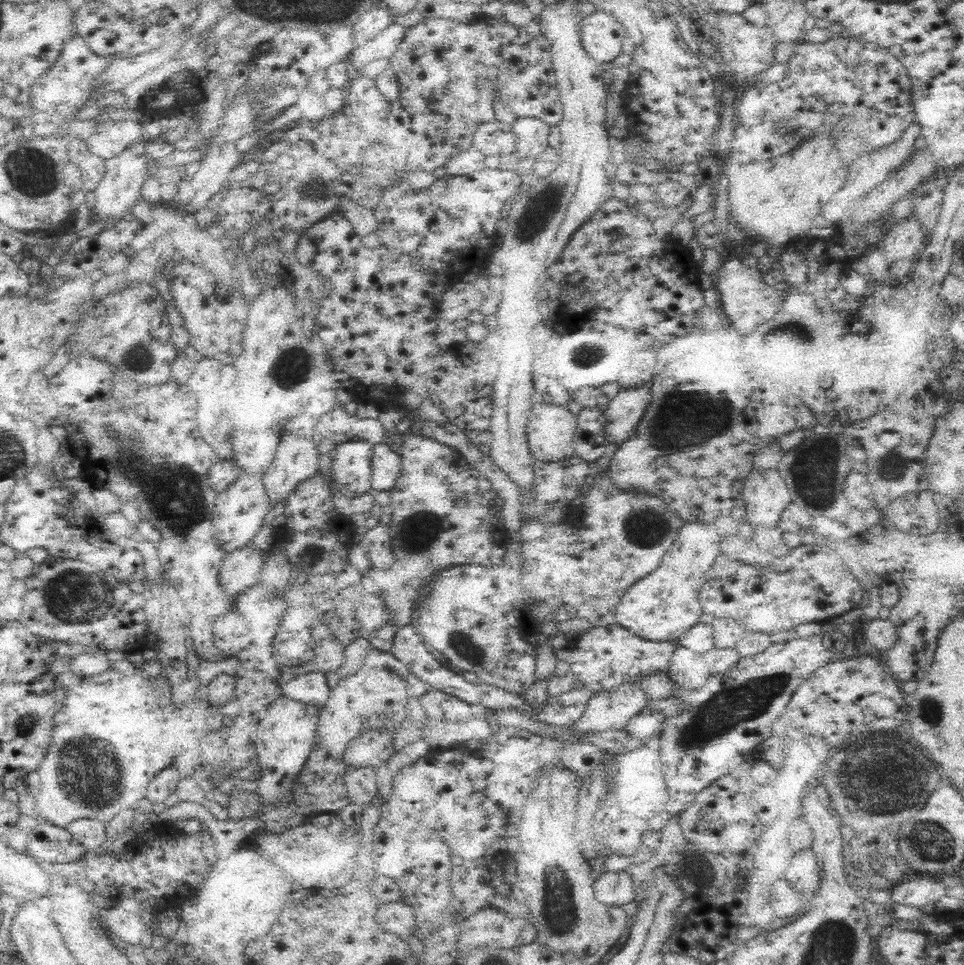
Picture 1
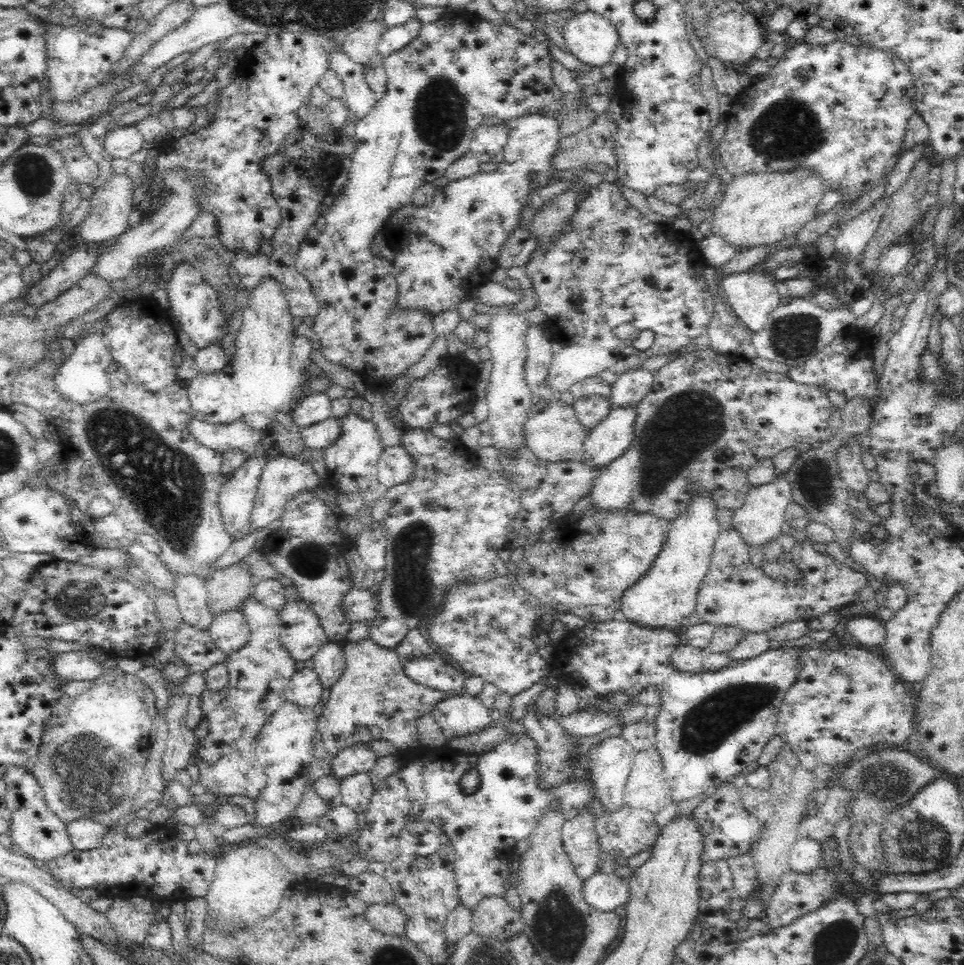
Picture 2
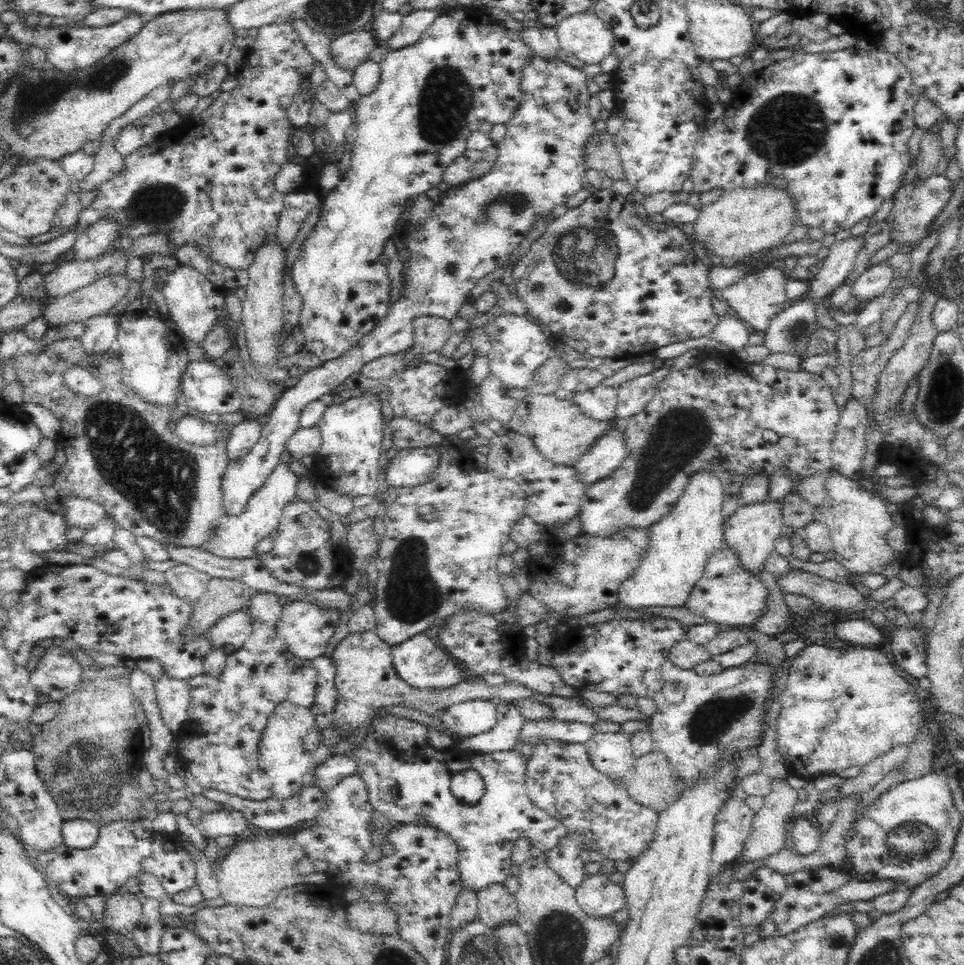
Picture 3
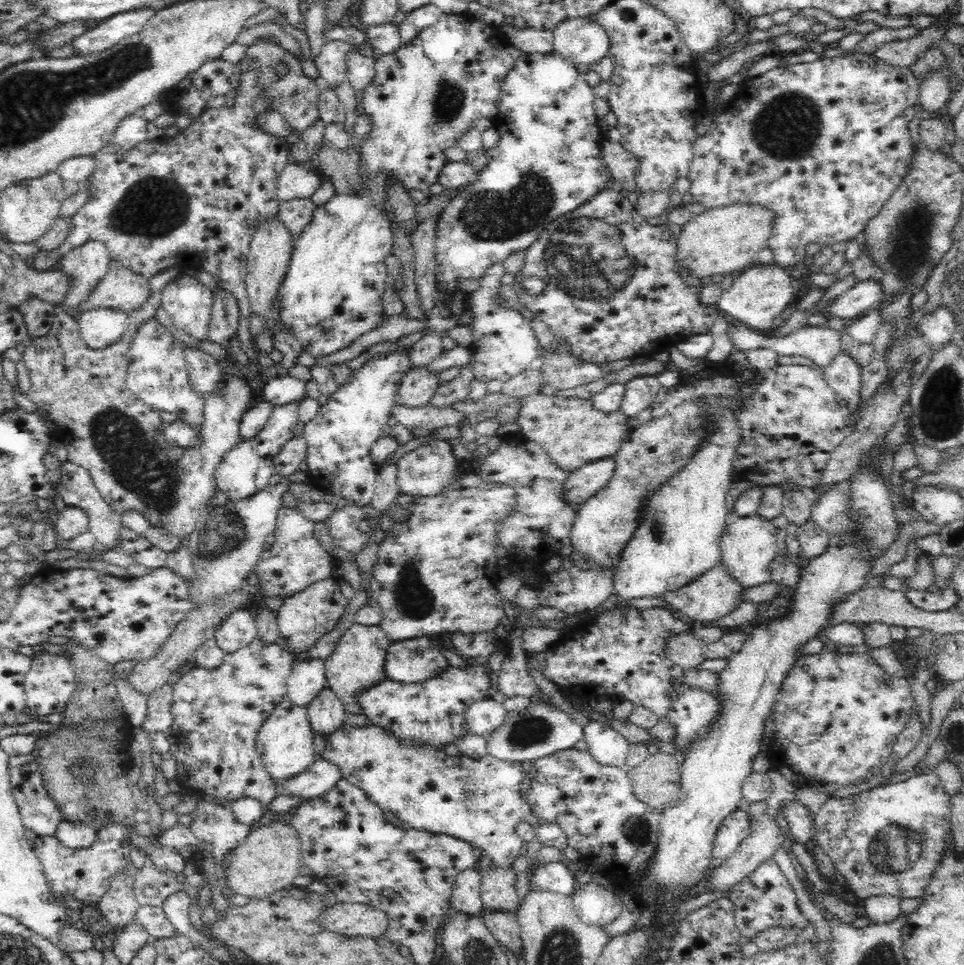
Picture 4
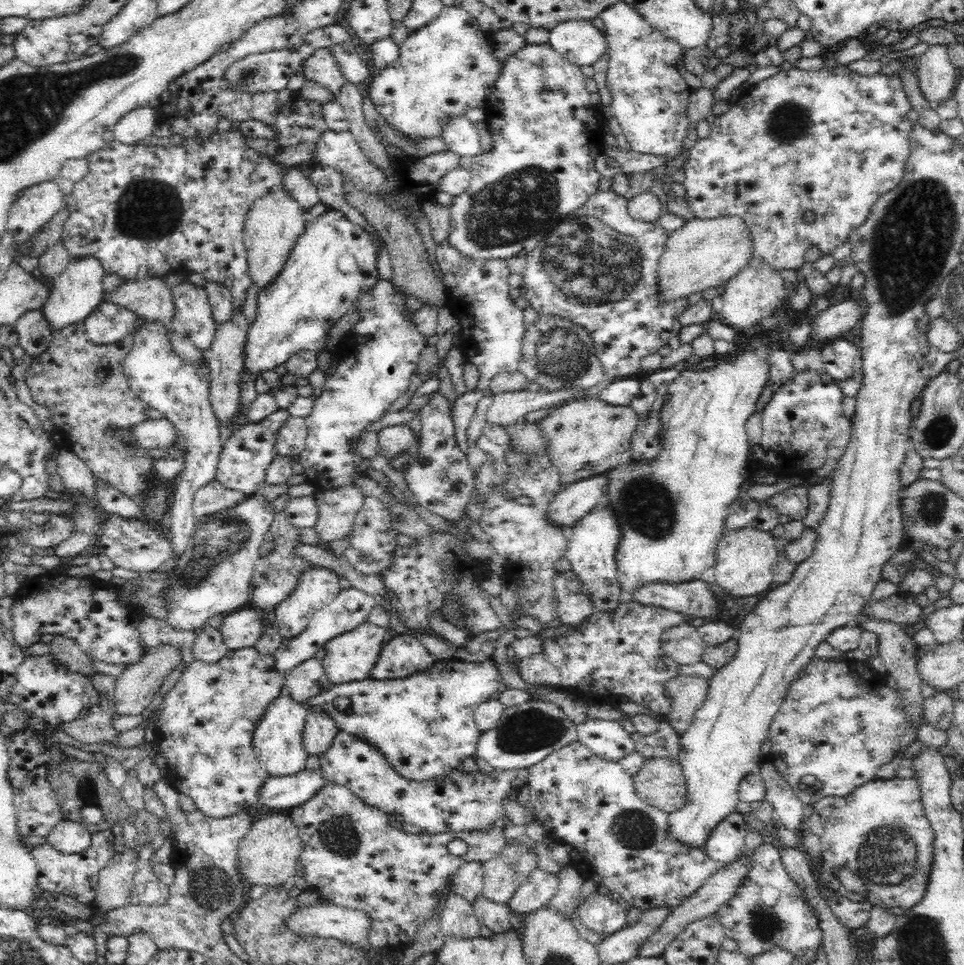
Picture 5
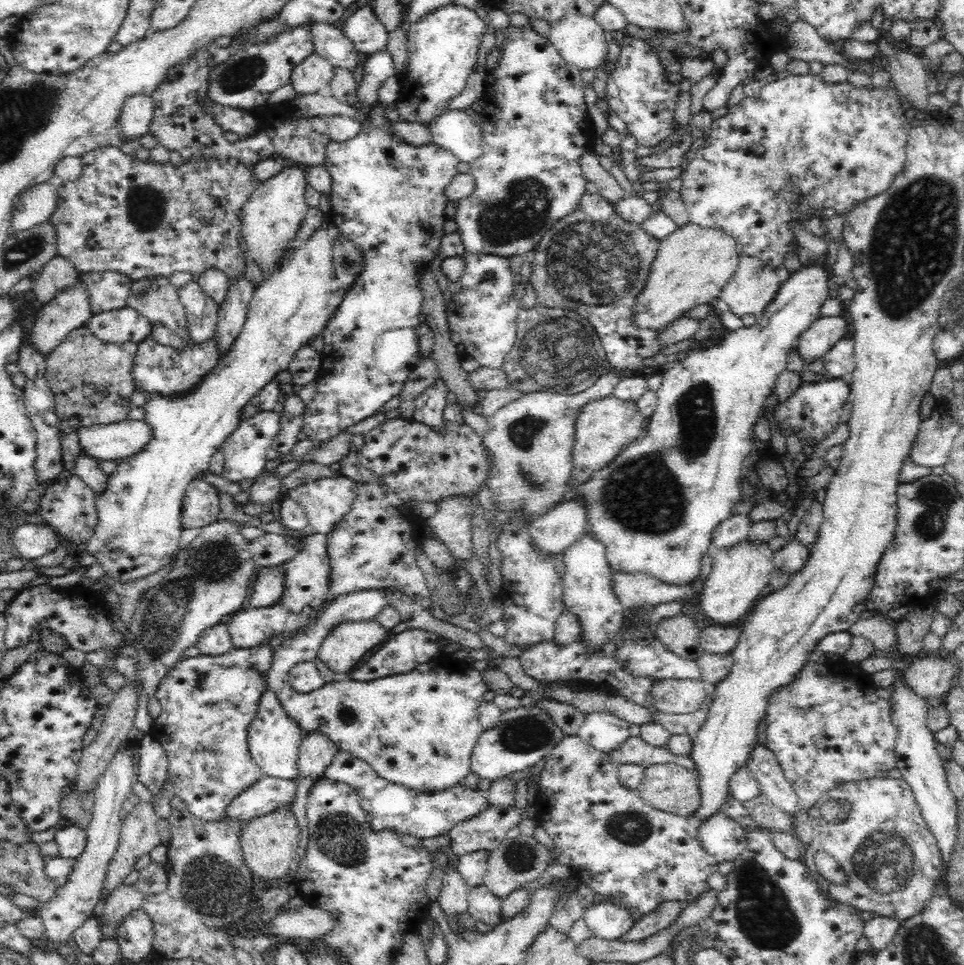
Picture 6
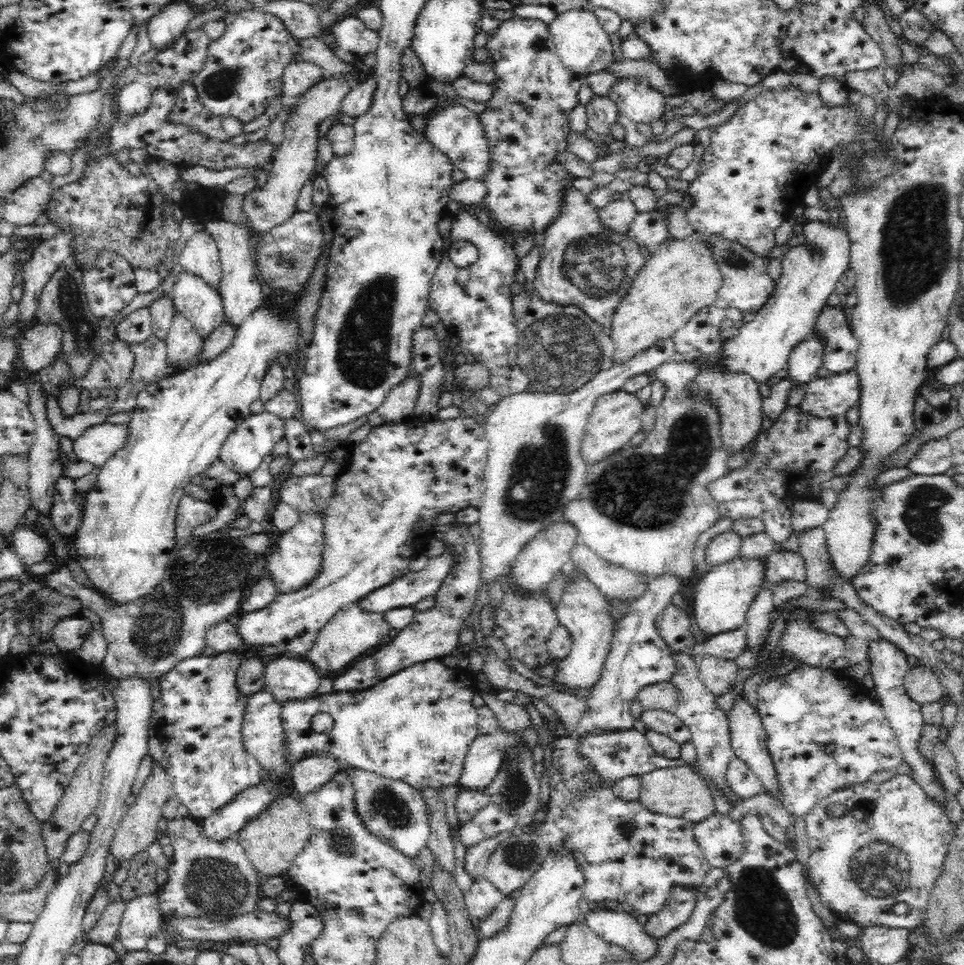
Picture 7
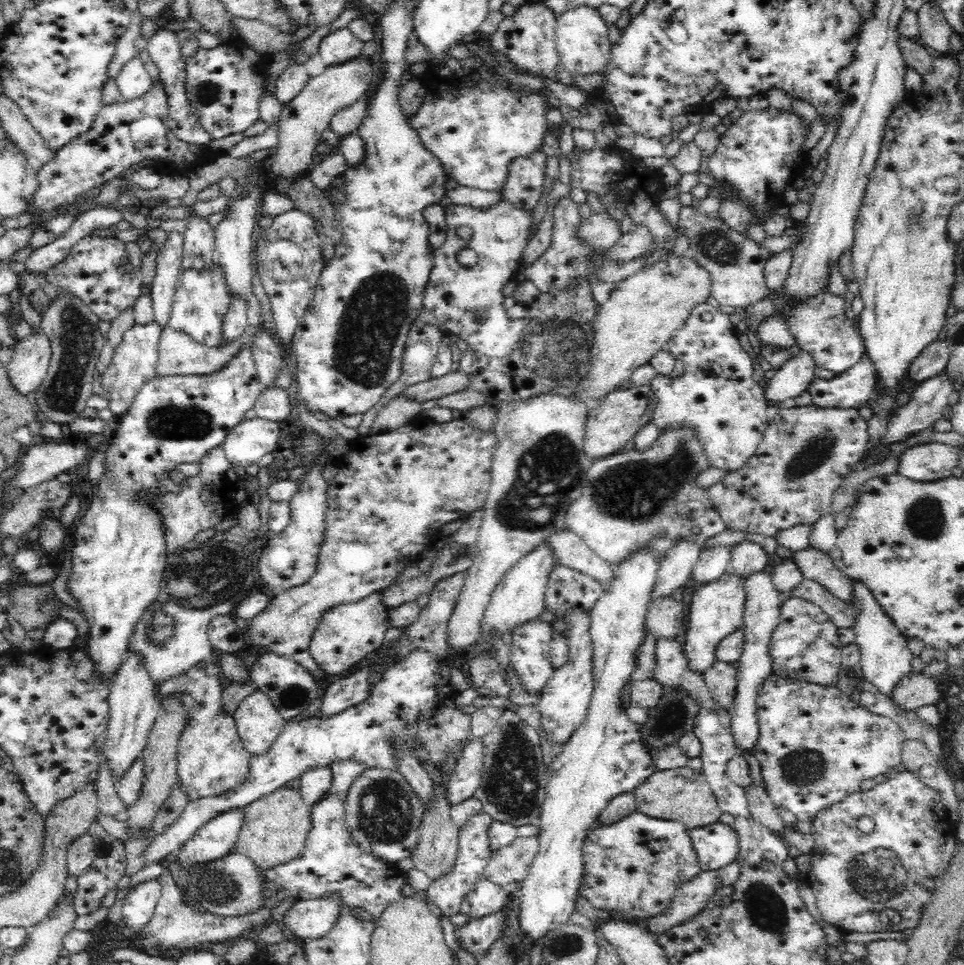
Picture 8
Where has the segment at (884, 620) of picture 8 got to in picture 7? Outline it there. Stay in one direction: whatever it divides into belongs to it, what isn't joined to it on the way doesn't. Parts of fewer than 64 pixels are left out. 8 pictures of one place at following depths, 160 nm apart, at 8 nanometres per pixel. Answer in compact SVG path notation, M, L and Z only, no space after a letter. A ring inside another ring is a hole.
M884 638L880 641L869 642L870 653L868 660L871 661L869 672L874 681L874 689L876 690L879 702L882 705L885 718L888 720L895 738L898 741L899 748L903 752L903 761L910 766L909 775L920 785L920 788L933 800L943 808L946 808L946 796L944 795L944 787L936 780L935 766L926 761L926 757L920 753L918 742L922 737L922 732L925 726L924 716L920 711L921 705L914 702L914 699L908 697L904 680L906 673L911 670L908 665L907 655L900 648L892 645Z

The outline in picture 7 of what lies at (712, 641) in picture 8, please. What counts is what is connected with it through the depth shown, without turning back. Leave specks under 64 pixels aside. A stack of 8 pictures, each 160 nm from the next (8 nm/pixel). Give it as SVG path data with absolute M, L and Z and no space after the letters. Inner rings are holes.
M738 555L722 564L714 565L702 576L696 584L693 622L696 622L705 640L708 640L709 636L737 630L746 623L746 612L766 584L765 570L764 559L748 559Z

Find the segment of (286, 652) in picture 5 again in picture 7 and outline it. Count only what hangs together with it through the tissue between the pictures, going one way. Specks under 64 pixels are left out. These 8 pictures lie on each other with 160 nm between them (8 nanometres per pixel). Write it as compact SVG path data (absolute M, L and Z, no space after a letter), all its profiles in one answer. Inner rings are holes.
M446 548L444 554L430 558L426 568L410 571L387 586L368 594L357 602L358 607L368 613L386 613L401 607L414 608L417 602L434 595L440 589L454 561L451 548ZM427 659L382 679L378 684L371 685L368 690L348 693L332 689L326 694L316 693L312 698L286 701L281 706L286 744L283 763L285 769L275 773L262 769L260 778L262 781L280 782L289 774L297 760L314 753L324 753L332 755L344 765L407 782L416 790L458 785L469 746L479 736L479 715L472 703L477 690L477 681L468 669L449 668L438 659ZM319 712L326 712L334 719L334 727L326 734L318 734L311 729L312 717Z

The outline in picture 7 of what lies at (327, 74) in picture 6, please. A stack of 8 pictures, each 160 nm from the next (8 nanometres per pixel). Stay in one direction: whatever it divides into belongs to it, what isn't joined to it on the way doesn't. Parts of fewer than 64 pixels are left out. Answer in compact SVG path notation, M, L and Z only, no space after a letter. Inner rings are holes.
M292 62L284 68L282 74L281 94L286 101L294 101L300 98L306 90L318 84L322 78L325 78L322 69L310 62Z

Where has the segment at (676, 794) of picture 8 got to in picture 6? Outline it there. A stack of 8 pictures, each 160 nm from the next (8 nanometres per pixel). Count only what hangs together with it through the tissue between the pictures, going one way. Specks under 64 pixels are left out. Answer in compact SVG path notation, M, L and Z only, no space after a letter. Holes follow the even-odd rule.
M674 763L647 766L637 789L651 807L682 817L691 817L701 803L697 774Z

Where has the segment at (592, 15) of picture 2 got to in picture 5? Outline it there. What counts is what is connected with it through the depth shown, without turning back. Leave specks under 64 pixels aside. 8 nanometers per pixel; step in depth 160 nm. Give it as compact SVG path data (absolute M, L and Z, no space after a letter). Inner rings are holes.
M562 21L549 31L549 45L568 63L590 66L607 52L607 40L591 21Z

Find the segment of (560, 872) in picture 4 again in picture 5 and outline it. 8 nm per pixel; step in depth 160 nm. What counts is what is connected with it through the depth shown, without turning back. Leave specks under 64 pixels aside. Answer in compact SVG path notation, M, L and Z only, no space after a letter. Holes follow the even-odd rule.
M536 868L526 879L526 882L523 882L520 888L514 892L514 896L510 898L508 907L510 907L511 914L517 912L524 916L541 906L546 906L550 902L550 898L556 894L558 882L557 874L549 874Z

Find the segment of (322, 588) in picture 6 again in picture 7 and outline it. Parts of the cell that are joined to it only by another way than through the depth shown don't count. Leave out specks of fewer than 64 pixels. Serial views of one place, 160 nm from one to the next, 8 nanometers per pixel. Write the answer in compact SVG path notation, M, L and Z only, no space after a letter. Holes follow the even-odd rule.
M300 512L300 522L276 535L276 540L270 551L262 556L266 560L266 568L270 572L270 578L274 582L278 593L289 594L297 592L309 586L322 568L324 516L317 512Z

